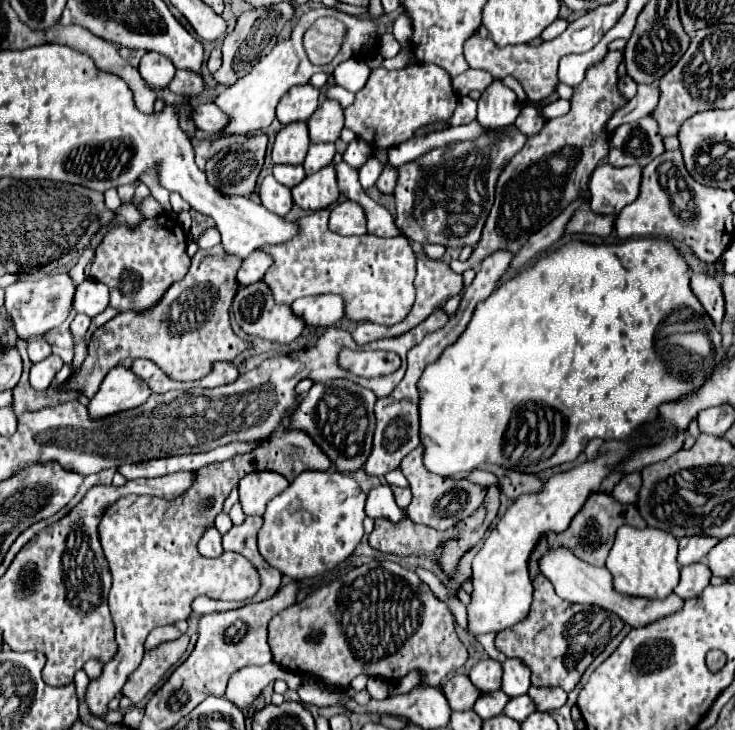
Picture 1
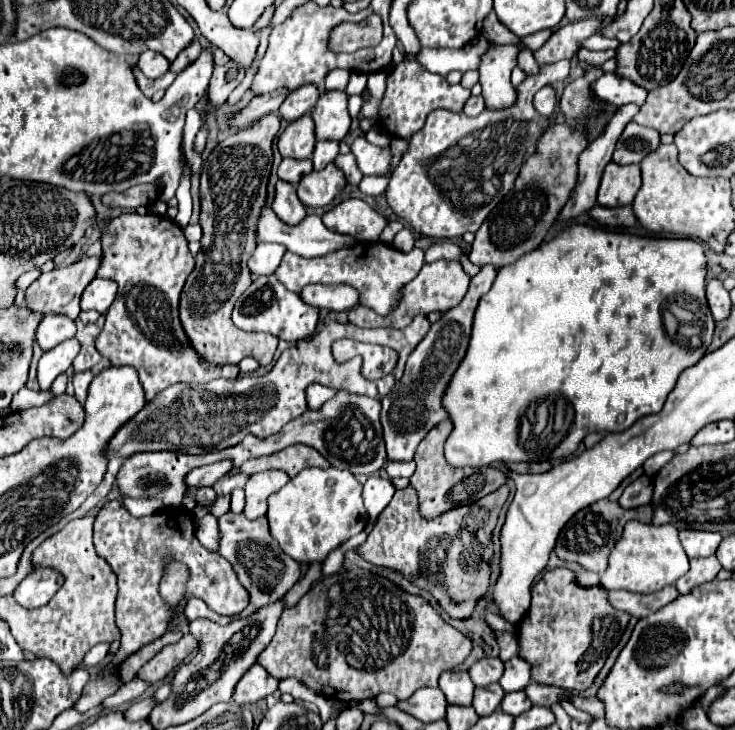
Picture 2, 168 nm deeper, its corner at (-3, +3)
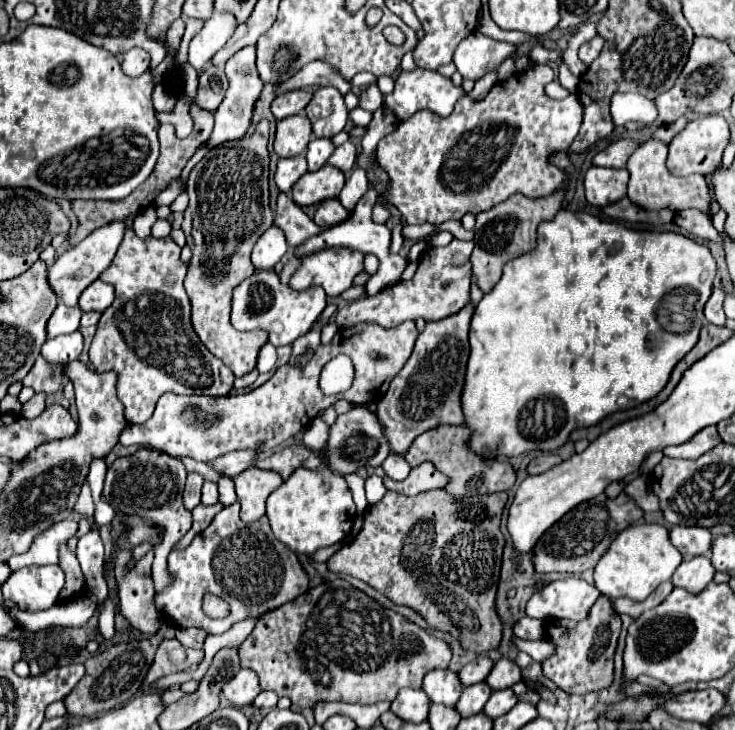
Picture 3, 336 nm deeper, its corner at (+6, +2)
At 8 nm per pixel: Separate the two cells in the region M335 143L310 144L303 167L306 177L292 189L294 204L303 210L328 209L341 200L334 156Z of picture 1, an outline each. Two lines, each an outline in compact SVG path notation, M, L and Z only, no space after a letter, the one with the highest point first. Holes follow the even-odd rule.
M311 143L305 161L303 161L305 174L315 174L315 172L321 170L321 168L334 165L333 159L336 154L335 149L335 143Z
M334 165L306 175L300 184L293 187L292 200L305 211L328 209L338 203L341 195Z

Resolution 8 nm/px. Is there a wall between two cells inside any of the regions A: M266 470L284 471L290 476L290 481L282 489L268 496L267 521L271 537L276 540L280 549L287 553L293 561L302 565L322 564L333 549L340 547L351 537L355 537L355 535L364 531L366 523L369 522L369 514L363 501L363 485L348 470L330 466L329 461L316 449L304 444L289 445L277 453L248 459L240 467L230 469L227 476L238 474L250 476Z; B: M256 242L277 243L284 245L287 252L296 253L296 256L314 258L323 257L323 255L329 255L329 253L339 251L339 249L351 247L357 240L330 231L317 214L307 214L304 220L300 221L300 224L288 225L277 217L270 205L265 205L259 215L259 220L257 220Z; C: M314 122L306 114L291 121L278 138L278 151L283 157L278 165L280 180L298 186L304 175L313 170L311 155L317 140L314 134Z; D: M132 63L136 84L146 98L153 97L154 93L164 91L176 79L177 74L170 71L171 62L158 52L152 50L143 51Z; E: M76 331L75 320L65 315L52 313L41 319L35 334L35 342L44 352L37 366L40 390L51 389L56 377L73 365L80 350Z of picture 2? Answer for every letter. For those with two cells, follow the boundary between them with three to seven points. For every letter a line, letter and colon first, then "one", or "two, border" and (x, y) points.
A: two, border (331, 466), (325, 468), (308, 466), (290, 478)
B: one
C: two, border (283, 158), (297, 158), (310, 158)
D: two, border (135, 62), (136, 66), (149, 78), (157, 78), (168, 71)
E: two, border (74, 338), (67, 338), (44, 352)

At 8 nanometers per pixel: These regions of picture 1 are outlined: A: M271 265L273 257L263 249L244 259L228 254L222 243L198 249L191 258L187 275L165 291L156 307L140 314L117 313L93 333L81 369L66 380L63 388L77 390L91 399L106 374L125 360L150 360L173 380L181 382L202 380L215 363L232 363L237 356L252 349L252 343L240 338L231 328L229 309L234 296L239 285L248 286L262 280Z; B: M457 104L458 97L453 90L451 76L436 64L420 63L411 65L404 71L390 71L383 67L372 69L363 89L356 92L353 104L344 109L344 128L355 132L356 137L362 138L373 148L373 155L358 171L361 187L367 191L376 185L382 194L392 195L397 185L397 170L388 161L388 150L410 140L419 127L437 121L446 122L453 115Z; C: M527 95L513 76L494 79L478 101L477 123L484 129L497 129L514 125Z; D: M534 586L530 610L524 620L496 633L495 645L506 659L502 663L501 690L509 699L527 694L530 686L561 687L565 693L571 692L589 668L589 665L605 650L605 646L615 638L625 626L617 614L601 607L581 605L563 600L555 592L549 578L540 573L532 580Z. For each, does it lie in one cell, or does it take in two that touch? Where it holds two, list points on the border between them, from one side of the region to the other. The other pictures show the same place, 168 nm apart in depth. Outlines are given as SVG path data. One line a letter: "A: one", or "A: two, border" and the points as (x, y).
A: two, border (243, 259), (236, 272), (236, 280), (240, 284)
B: two, border (373, 155), (383, 164), (380, 175), (375, 182), (376, 184)
C: two, border (502, 79), (512, 91), (522, 102)
D: two, border (506, 658), (516, 658), (528, 669), (531, 685)

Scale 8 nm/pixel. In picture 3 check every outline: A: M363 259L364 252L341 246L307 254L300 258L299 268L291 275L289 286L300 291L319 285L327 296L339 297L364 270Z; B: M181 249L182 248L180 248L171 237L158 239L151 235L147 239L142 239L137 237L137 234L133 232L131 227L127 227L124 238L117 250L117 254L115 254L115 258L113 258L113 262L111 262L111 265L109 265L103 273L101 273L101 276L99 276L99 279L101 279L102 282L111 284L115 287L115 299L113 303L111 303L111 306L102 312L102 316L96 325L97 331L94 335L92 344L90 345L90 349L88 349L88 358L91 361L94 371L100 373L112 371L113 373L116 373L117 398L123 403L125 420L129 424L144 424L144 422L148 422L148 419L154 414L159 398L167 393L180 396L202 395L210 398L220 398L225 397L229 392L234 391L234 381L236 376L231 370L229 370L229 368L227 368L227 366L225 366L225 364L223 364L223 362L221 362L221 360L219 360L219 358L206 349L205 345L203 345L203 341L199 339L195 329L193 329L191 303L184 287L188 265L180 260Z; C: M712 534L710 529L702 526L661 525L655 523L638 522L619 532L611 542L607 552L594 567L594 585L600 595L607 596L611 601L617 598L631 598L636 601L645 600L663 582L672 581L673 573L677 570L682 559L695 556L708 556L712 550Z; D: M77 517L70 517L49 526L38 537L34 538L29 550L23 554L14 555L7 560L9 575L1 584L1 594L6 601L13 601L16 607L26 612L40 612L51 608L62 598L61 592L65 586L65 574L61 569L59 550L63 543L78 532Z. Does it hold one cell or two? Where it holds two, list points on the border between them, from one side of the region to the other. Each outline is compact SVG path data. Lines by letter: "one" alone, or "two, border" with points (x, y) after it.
A: one
B: one
C: two, border (669, 526), (667, 531), (670, 543), (682, 558)
D: two, border (57, 565), (32, 564), (9, 571)

